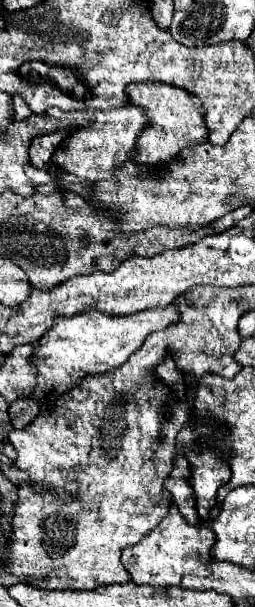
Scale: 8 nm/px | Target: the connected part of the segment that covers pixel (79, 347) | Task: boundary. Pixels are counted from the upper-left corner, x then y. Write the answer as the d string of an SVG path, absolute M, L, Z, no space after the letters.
M170 304L168 308L134 312L128 316L82 312L78 316L56 318L54 326L38 340L38 350L34 358L38 366L38 384L32 392L32 398L44 404L74 388L88 374L104 374L122 366L136 350L140 350L148 334L164 330L178 320L180 312L178 308L174 308L174 304Z

